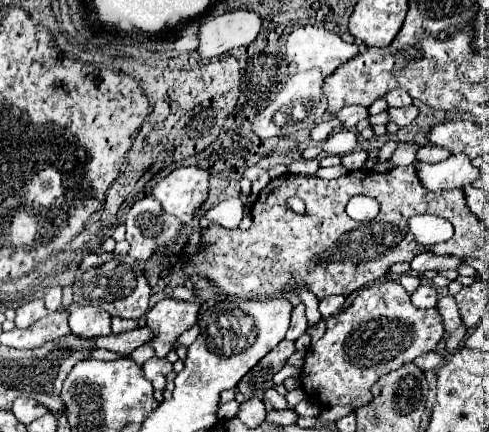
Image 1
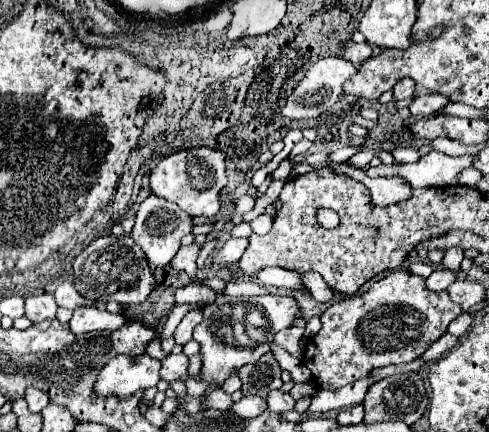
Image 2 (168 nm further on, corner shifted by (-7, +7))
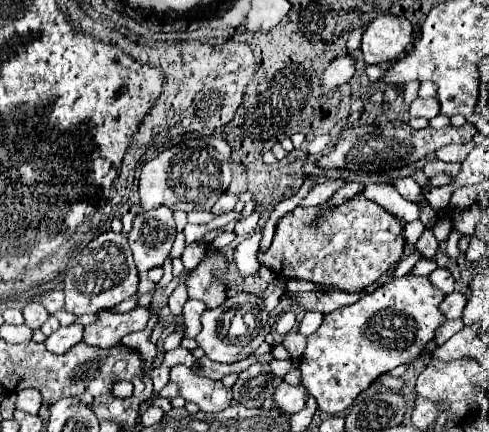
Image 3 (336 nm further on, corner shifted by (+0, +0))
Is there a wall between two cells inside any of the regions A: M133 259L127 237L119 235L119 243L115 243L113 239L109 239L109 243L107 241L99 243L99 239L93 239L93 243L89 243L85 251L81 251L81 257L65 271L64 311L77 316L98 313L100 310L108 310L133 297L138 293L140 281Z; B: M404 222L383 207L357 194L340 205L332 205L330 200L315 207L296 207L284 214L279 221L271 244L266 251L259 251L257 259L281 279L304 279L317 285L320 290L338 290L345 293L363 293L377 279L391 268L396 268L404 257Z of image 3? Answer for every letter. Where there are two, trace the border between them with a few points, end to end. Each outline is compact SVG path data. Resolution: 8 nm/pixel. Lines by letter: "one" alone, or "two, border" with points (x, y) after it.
A: one
B: one

